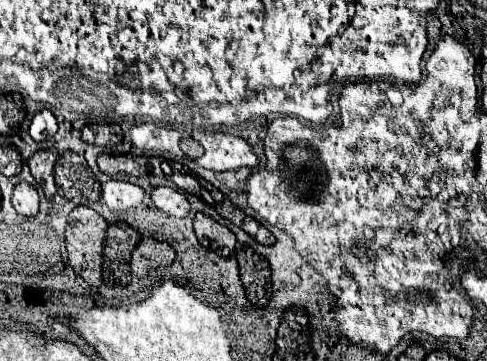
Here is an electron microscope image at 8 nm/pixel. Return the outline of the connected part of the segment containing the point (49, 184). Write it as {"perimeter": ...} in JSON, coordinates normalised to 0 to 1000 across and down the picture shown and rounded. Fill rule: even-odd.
{"perimeter":[[[92,410],[92,416],[72,421],[72,427],[55,443],[55,460],[64,465],[68,493],[76,499],[80,521],[88,526],[88,537],[92,537],[97,548],[109,548],[109,537],[113,537],[109,460],[113,460],[117,432],[121,432],[121,427],[117,427],[113,410]]]}

